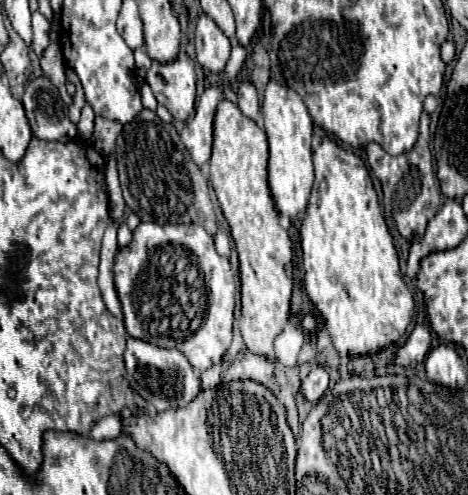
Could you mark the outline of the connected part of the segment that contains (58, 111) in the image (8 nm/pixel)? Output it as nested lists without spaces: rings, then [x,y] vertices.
[[[42,75],[26,83],[22,105],[34,137],[44,141],[72,141],[78,137],[78,127],[68,117],[68,105],[48,77]]]

